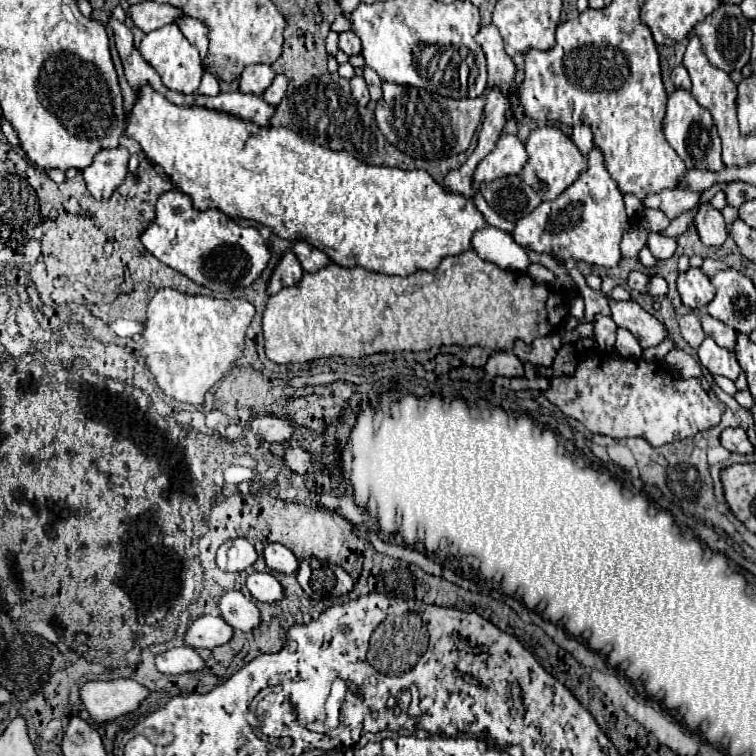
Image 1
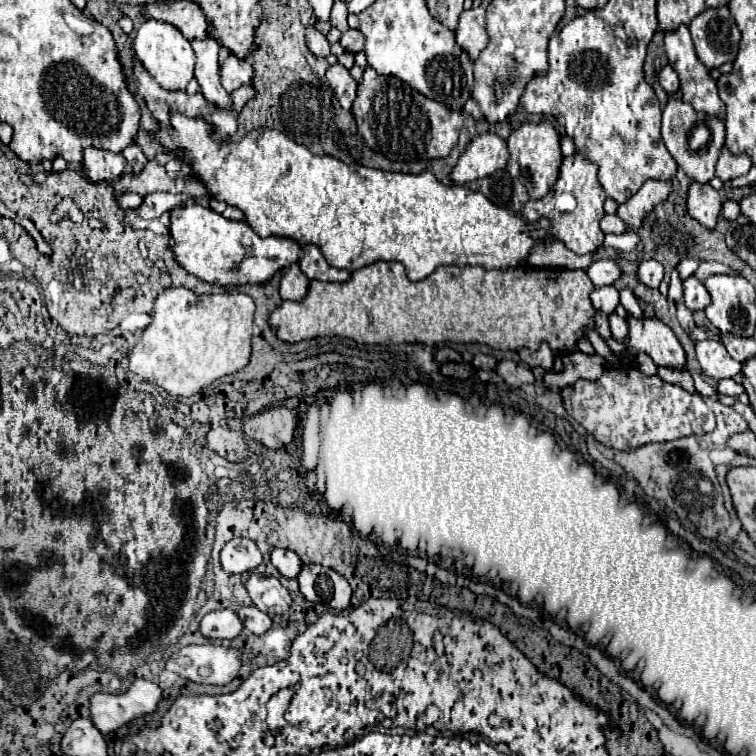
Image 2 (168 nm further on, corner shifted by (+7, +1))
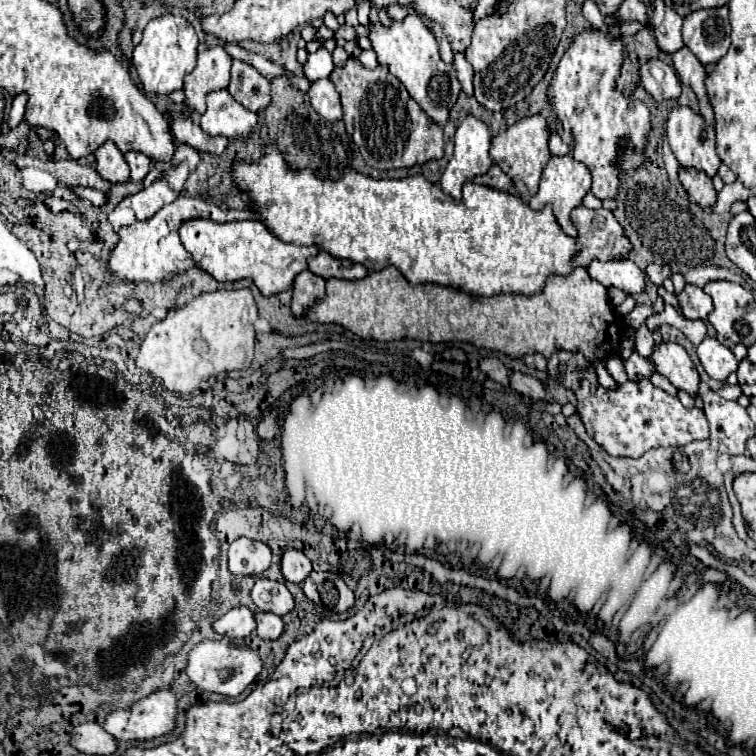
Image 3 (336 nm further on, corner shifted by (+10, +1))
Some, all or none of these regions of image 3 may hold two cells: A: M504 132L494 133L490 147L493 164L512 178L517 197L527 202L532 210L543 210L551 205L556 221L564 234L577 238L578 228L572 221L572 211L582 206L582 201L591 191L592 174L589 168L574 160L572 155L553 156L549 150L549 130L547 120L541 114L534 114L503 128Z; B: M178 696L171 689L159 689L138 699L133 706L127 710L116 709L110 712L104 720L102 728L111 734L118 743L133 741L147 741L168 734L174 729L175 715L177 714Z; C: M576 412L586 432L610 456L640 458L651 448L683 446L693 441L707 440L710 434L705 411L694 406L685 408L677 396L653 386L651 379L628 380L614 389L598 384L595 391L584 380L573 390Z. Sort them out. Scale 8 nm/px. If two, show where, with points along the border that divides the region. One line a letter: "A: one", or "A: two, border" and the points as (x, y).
A: two, border (551, 155), (541, 171), (537, 191), (528, 202)
B: one
C: one

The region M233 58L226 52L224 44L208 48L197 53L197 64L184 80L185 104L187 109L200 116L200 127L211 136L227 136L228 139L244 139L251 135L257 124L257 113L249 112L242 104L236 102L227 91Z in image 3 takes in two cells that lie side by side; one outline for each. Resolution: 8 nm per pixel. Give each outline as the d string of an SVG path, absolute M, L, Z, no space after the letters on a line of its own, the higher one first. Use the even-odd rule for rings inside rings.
M224 44L208 48L205 52L197 53L197 64L194 70L186 75L183 87L186 95L185 104L189 111L196 114L196 116L201 116L204 108L207 107L205 99L208 92L225 91L228 88L232 63L233 58L226 52Z
M227 89L225 91L208 92L205 103L207 107L204 108L200 116L200 127L211 136L221 135L227 136L228 139L244 139L244 137L251 135L257 124L257 113L249 112L242 104L236 102Z

